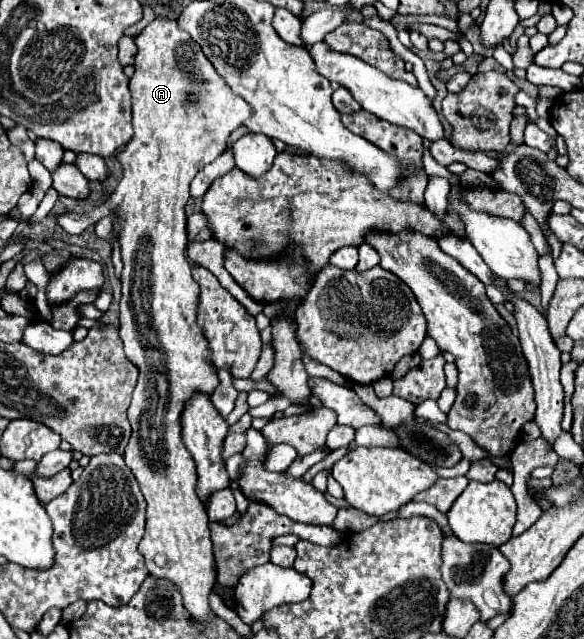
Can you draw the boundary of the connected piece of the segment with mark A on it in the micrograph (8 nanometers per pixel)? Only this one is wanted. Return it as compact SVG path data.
M158 17L144 27L140 35L134 37L138 47L134 59L134 75L128 81L132 93L132 117L134 117L134 137L118 155L124 167L124 177L120 179L116 191L102 205L78 215L62 213L56 215L58 225L68 233L78 235L88 225L94 225L100 217L118 215L122 227L118 233L120 253L122 253L122 299L120 299L120 339L124 343L124 353L132 361L140 375L136 391L128 407L128 421L132 425L132 437L126 445L124 459L132 469L140 491L146 499L146 533L138 545L138 551L146 559L146 567L154 577L166 577L180 589L184 597L184 607L194 619L208 619L212 609L208 605L208 595L214 589L214 553L208 529L208 513L200 499L196 497L196 465L192 455L182 443L180 415L194 393L212 395L218 387L218 375L212 367L212 353L200 325L196 323L198 309L198 283L192 279L190 263L184 255L188 235L186 235L186 215L184 205L188 201L190 181L196 177L204 165L212 163L226 149L228 135L240 127L250 115L250 105L232 93L224 79L212 69L212 63L204 57L200 45L178 27L176 21Z

